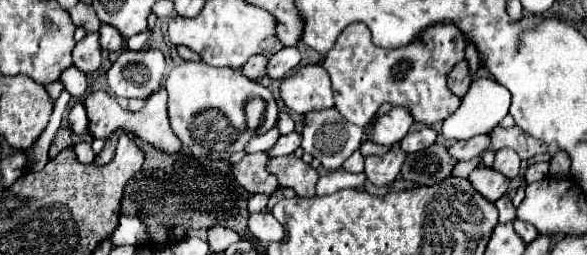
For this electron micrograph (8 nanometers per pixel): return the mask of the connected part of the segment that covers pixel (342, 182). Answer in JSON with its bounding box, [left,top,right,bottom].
[316,170,366,196]

